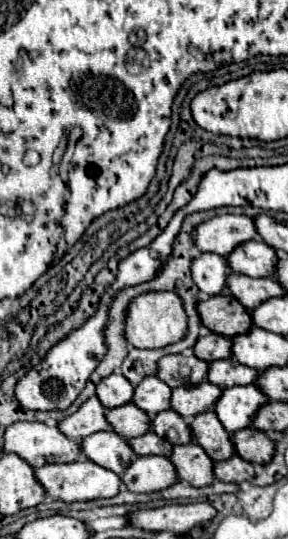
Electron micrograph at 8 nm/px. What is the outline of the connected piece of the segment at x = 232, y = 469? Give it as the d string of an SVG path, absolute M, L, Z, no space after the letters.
M232 456L230 460L214 464L214 476L222 482L250 482L254 478L254 466L240 456Z

